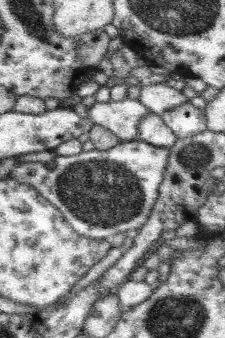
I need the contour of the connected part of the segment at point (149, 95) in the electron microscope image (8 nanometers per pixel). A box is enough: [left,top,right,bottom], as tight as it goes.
[139,83,188,115]

